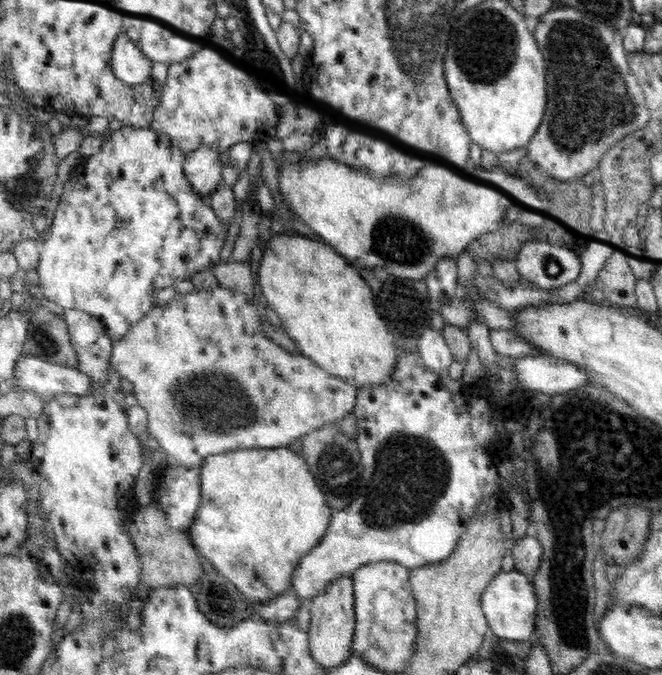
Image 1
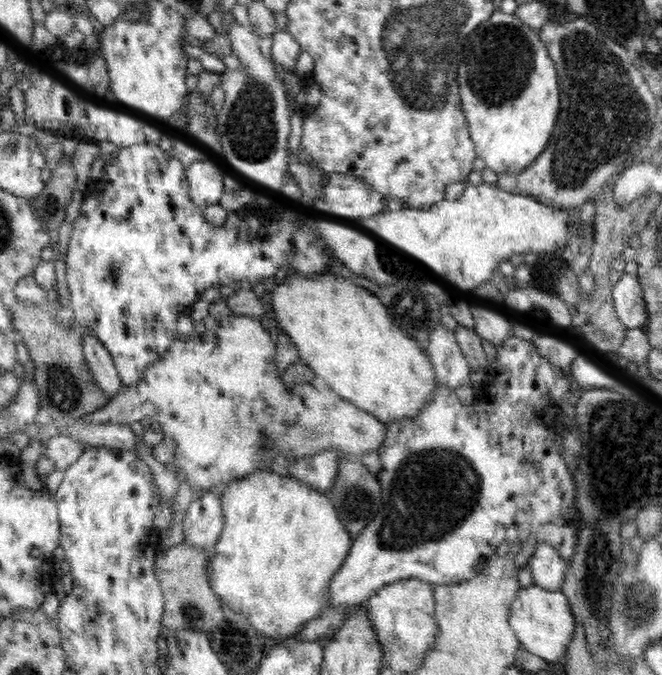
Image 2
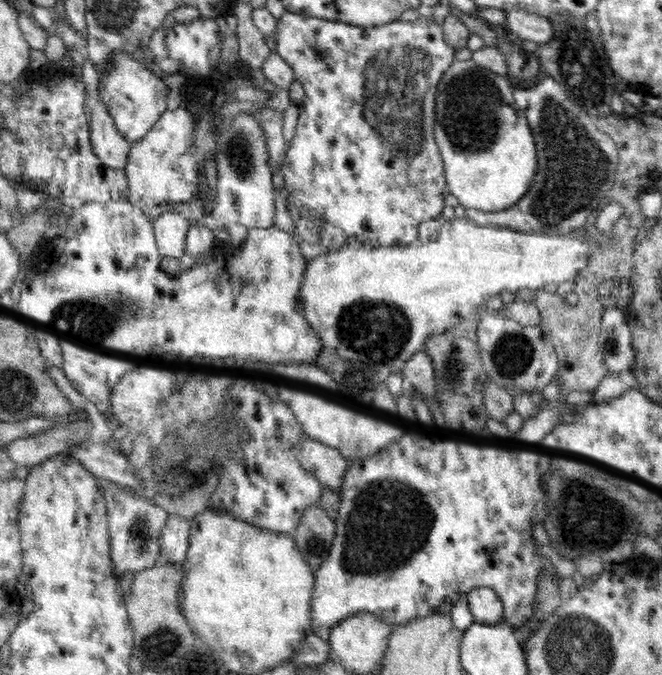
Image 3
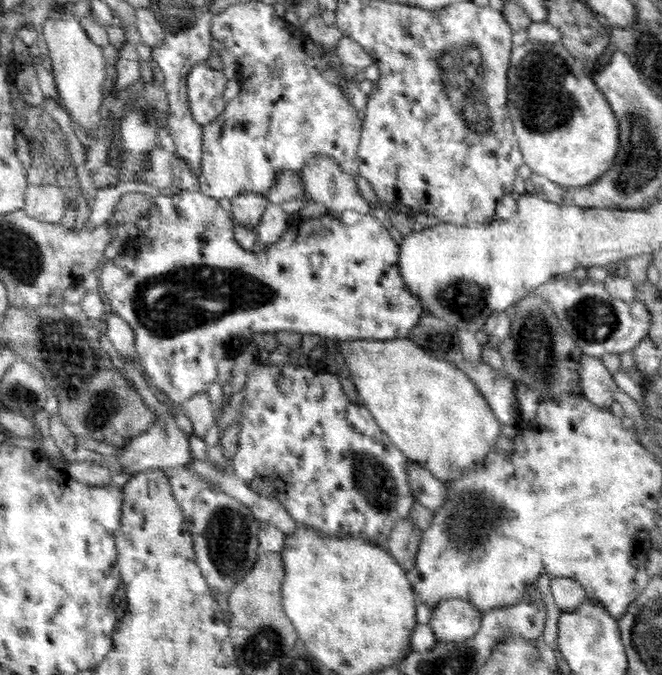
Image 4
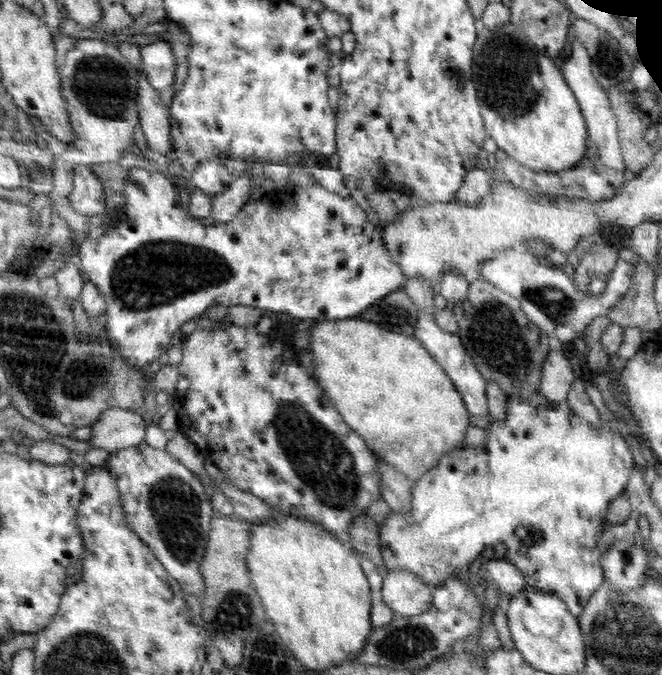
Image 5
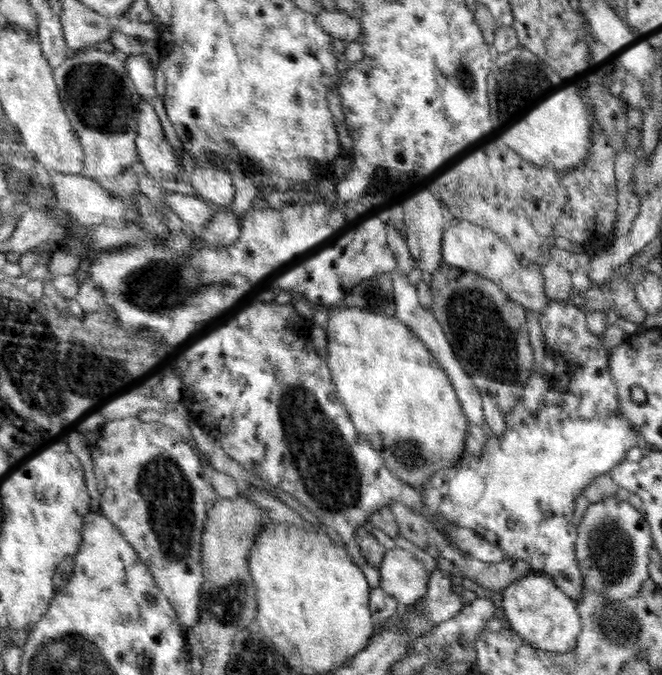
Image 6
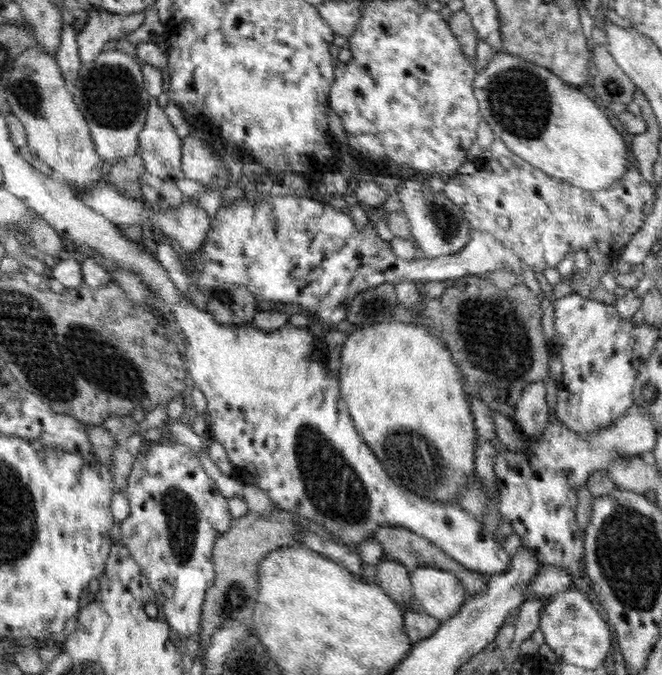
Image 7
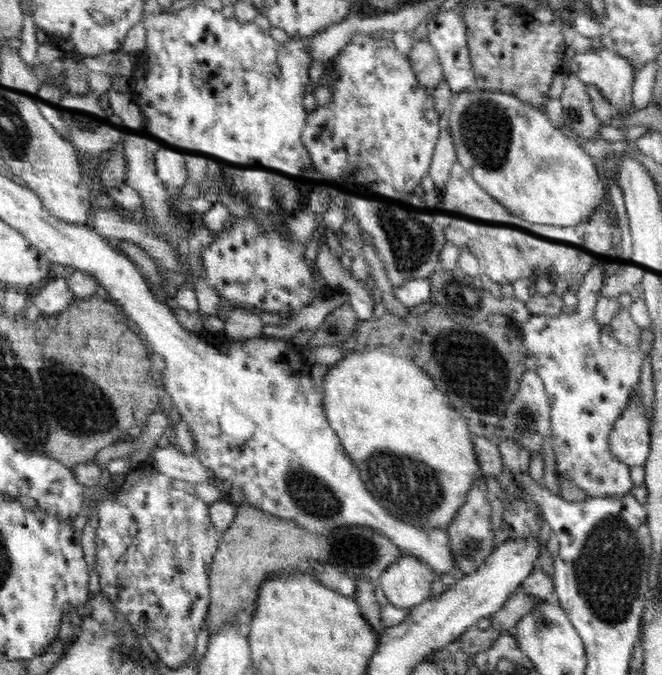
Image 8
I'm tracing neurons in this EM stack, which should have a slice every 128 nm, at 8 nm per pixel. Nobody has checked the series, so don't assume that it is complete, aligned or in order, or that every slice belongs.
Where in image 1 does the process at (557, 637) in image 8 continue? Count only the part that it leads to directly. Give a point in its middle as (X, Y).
(511, 604)

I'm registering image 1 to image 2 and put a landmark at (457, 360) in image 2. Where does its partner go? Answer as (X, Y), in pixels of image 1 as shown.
(437, 346)

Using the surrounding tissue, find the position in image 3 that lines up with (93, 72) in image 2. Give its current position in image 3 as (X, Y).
(77, 89)

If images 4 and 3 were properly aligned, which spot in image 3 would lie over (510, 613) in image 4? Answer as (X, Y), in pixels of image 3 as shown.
(418, 620)

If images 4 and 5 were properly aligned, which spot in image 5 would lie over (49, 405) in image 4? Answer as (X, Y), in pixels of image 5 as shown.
(6, 390)

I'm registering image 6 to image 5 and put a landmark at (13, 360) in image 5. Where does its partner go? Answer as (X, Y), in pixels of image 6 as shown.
(4, 357)

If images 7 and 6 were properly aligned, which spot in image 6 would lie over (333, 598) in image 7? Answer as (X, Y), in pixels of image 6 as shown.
(323, 582)

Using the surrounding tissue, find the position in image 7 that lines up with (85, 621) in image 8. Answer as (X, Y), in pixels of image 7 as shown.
(108, 595)

